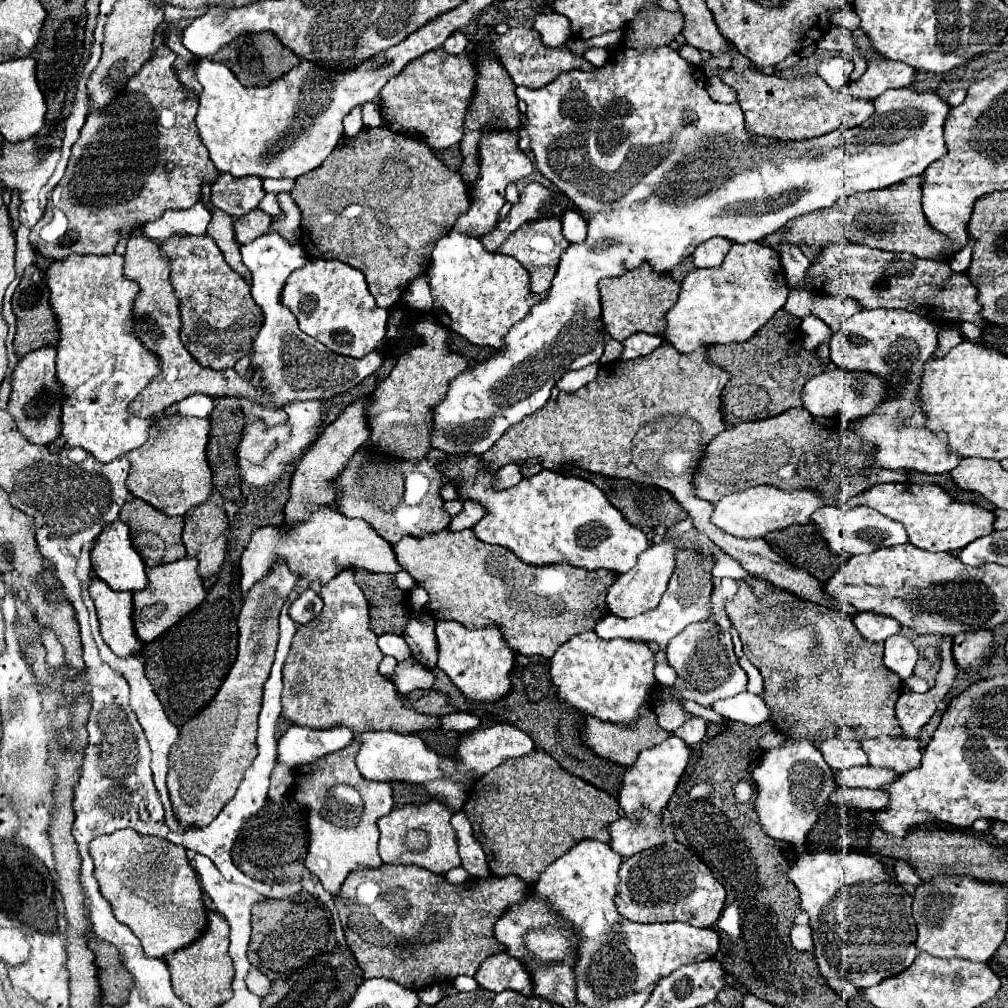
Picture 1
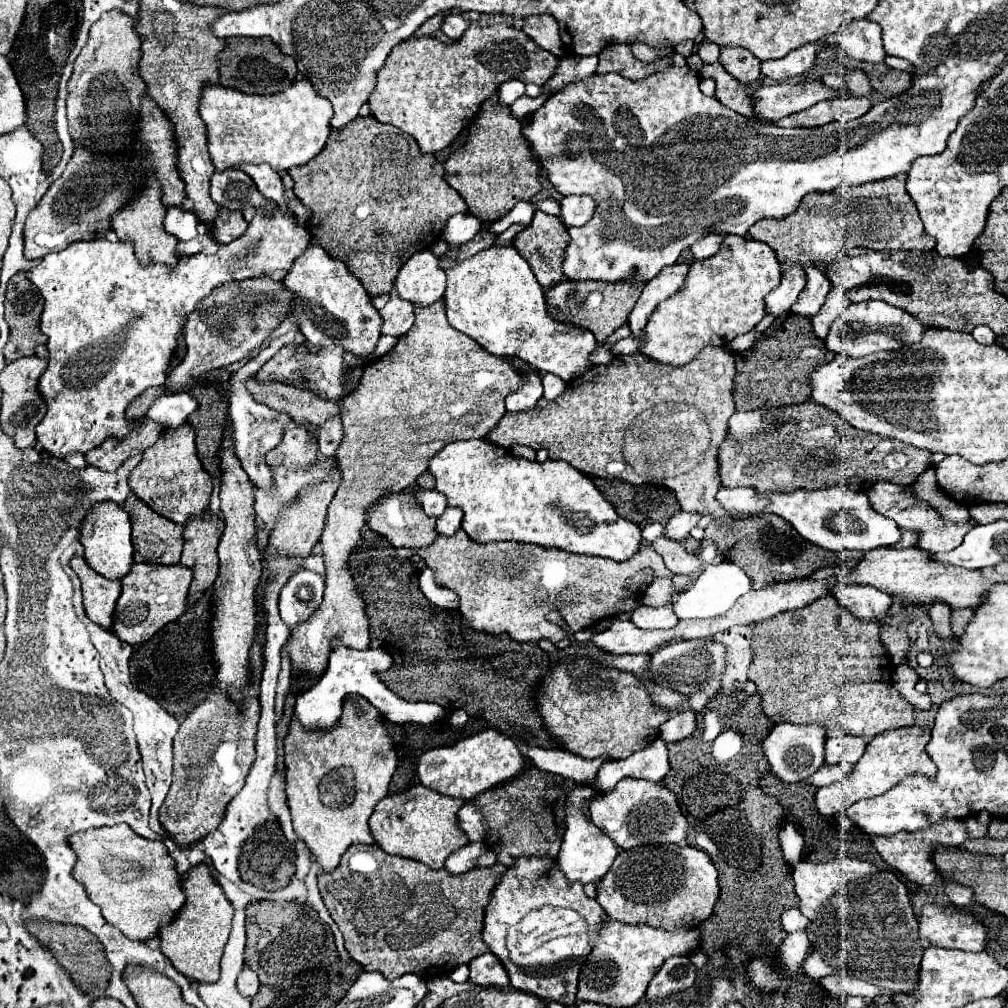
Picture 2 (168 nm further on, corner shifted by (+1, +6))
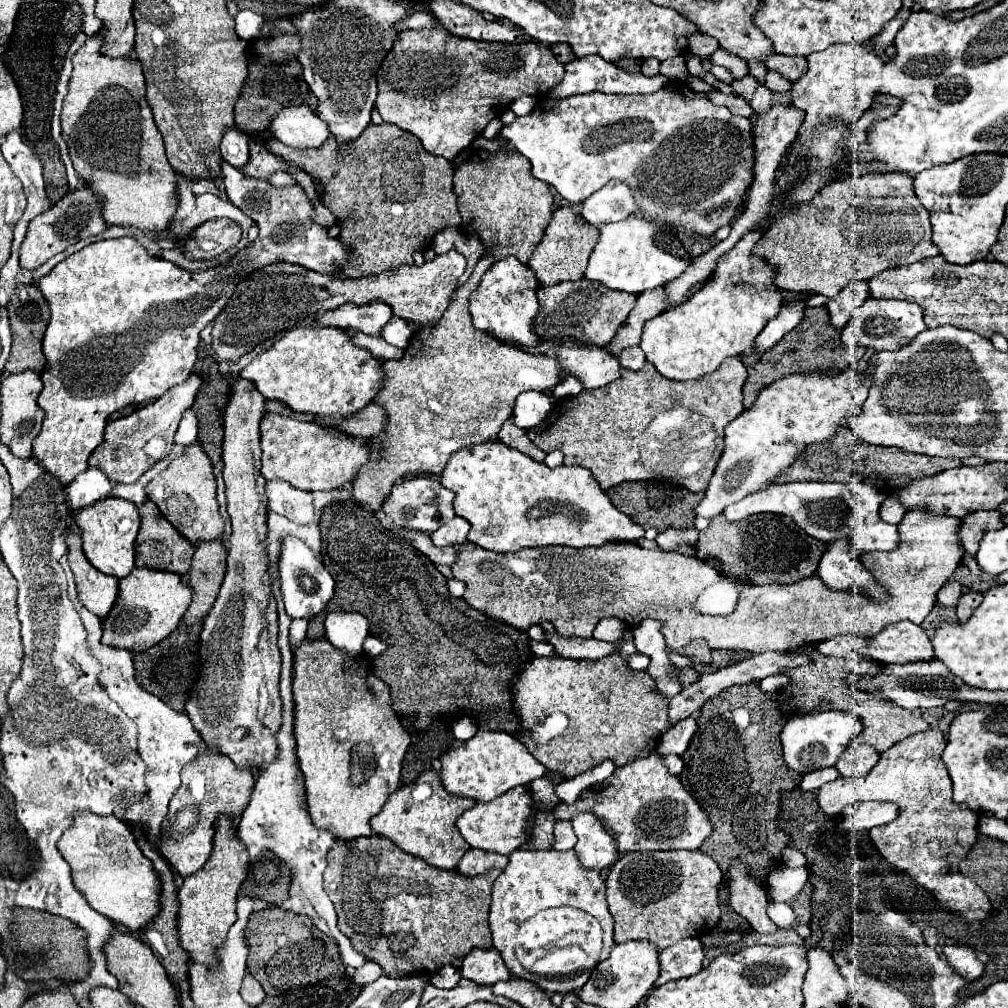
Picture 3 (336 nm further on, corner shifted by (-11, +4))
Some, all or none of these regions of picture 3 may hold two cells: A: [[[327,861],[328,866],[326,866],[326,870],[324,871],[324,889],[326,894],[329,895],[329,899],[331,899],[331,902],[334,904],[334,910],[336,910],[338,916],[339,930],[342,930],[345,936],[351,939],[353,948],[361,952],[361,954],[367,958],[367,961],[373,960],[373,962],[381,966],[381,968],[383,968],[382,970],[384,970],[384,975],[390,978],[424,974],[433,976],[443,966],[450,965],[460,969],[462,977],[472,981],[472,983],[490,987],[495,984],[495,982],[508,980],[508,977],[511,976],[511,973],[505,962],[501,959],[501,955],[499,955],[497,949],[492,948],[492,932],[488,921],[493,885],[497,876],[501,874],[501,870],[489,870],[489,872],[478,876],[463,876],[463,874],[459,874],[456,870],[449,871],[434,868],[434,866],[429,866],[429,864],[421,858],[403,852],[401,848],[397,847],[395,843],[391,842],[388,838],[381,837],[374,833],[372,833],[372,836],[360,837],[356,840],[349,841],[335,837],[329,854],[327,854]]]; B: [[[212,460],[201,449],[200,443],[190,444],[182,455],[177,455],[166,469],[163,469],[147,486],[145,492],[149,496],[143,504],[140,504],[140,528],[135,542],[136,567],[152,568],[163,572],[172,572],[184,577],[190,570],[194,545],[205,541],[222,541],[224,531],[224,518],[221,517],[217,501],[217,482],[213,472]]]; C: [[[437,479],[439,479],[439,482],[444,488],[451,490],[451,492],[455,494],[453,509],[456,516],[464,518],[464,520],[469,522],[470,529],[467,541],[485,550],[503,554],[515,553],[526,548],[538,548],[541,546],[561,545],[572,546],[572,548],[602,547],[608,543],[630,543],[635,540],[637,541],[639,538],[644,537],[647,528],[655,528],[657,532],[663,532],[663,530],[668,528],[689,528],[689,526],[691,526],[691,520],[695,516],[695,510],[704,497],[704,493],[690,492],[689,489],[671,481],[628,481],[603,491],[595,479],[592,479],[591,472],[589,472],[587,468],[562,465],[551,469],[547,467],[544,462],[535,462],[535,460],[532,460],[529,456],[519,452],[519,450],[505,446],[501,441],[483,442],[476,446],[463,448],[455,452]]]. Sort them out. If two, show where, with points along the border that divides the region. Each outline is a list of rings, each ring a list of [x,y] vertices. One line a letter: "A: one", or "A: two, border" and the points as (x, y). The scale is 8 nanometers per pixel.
A: two, border (491, 948), (473, 947), (462, 958), (460, 968)
B: two, border (149, 500), (155, 504), (160, 513), (186, 539), (194, 544)
C: two, border (604, 491), (620, 511), (645, 529)

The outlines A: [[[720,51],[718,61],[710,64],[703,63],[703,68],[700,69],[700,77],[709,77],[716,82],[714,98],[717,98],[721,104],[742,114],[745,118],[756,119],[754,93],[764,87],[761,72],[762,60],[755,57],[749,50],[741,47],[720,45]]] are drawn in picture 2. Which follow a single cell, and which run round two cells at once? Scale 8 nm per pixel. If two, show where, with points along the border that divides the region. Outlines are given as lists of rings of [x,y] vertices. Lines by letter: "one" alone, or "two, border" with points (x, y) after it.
A: two, border (718, 60), (732, 75), (741, 81), (748, 83), (756, 78), (761, 78)

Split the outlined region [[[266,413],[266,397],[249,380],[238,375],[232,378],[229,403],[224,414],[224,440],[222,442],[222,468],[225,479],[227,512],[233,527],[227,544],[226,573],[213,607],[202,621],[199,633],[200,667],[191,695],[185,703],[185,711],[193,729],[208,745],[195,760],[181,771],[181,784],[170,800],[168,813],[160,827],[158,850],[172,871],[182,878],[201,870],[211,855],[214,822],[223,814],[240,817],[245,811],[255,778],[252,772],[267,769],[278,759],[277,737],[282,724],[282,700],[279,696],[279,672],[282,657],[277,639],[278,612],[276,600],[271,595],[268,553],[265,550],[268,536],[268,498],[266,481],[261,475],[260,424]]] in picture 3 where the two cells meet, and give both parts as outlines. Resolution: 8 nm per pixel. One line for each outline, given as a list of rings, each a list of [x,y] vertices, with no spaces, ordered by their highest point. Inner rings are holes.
[[[238,375],[232,378],[229,403],[224,414],[224,440],[222,442],[222,468],[225,479],[227,512],[233,527],[227,544],[226,573],[213,607],[202,621],[199,633],[200,667],[185,711],[193,729],[206,745],[214,747],[230,758],[240,770],[259,772],[278,759],[277,737],[282,724],[282,700],[279,696],[279,672],[282,657],[277,639],[278,612],[276,600],[271,595],[268,553],[265,550],[268,536],[268,498],[266,481],[261,475],[260,424],[266,413],[266,397],[249,380]]]
[[[211,746],[183,767],[180,778],[181,784],[171,797],[168,813],[161,823],[158,850],[172,871],[184,879],[201,870],[211,855],[217,818],[230,814],[238,819],[245,811],[256,779],[252,772],[240,770]]]

